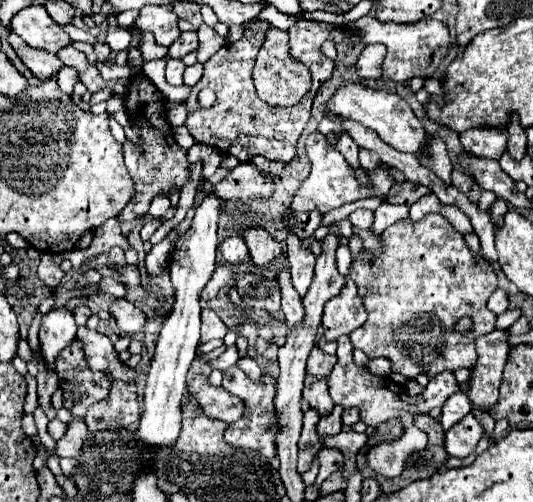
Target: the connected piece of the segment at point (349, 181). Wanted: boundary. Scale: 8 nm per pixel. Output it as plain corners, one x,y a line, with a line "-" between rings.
313,132
307,138
305,152
307,152
307,158
311,162
311,172
303,180
303,184
299,186
299,190
295,192
295,196
291,200
291,210
295,210
295,212
299,212
299,210
319,210
321,214
327,214
329,210
339,208
339,206
349,204
349,202
357,202
357,200
363,200
363,198
373,198
377,194
387,194
391,190
391,186
395,184
395,178
391,176
387,164
379,164
379,168
369,170
367,172
369,184
367,186
361,184
355,176
355,170
347,164
343,154
337,152
327,142
327,138
319,132

